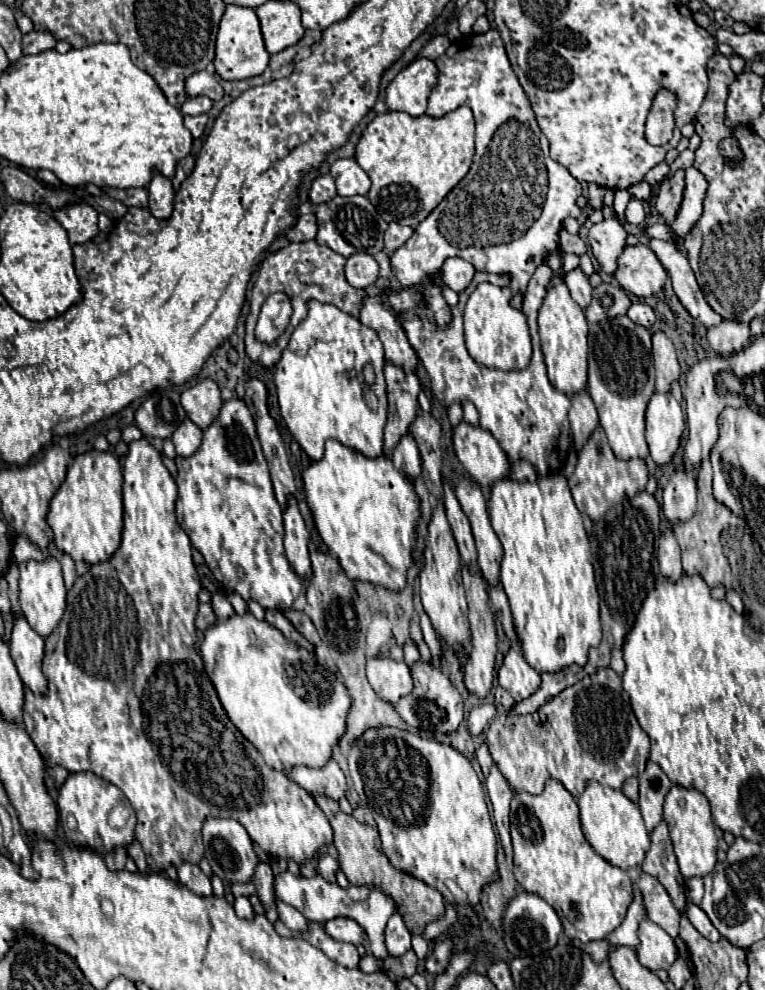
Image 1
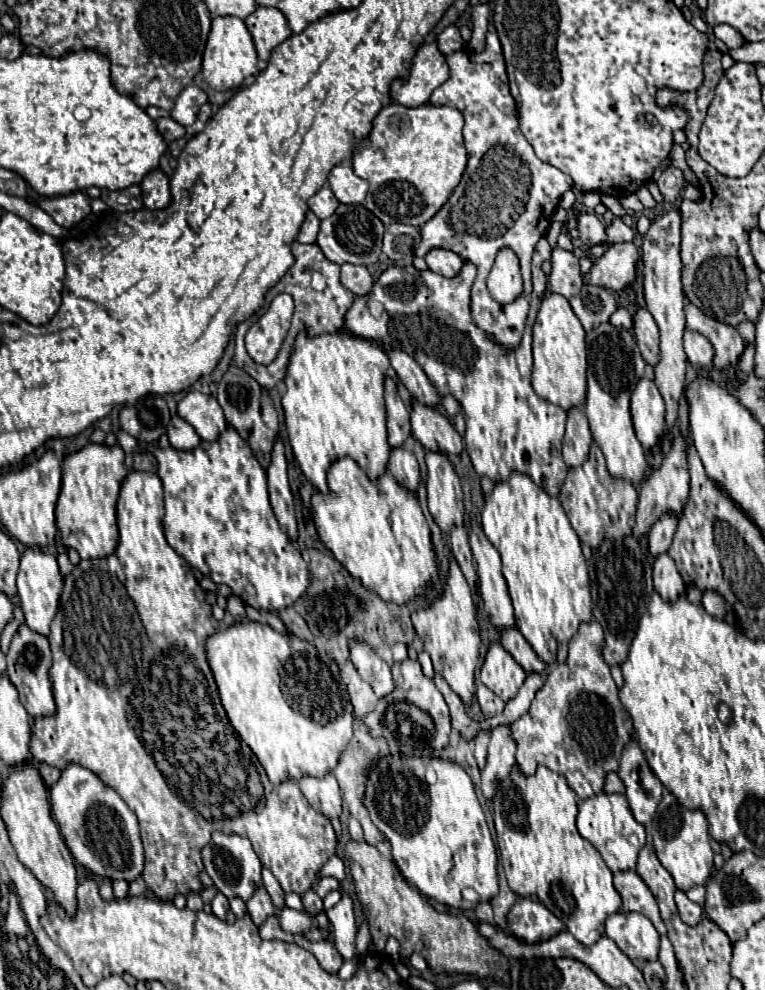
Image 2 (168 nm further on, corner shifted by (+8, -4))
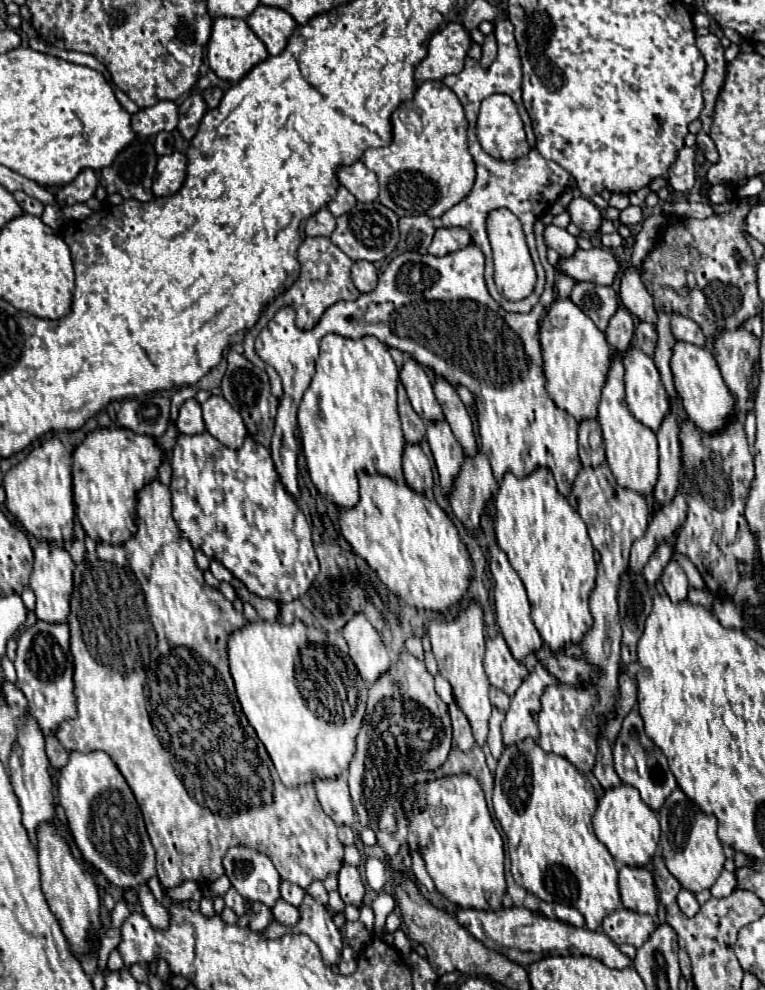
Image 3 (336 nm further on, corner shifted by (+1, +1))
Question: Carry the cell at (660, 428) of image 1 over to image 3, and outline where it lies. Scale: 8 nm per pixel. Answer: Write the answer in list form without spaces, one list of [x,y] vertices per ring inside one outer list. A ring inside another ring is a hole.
[[[630,349],[626,359],[626,403],[630,413],[654,433],[658,431],[666,411],[666,389],[654,361],[638,349]]]

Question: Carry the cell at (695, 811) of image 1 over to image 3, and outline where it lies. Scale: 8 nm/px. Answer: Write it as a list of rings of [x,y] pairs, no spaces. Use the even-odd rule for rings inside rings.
[[[674,789],[672,795],[666,799],[664,807],[658,811],[662,837],[660,837],[660,851],[666,861],[668,871],[680,881],[680,885],[692,893],[710,889],[718,879],[720,871],[724,869],[724,853],[722,843],[716,835],[718,823],[714,815],[700,811],[696,803],[692,803],[682,789]]]

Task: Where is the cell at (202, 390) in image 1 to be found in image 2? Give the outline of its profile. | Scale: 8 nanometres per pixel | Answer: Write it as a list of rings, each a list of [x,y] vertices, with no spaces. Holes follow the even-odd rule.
[[[189,392],[177,404],[177,414],[187,420],[207,442],[215,442],[227,430],[227,420],[219,402],[213,396],[201,392]]]

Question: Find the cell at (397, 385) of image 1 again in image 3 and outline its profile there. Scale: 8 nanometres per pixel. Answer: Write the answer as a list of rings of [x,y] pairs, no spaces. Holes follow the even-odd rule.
[[[402,383],[398,385],[398,413],[400,413],[400,421],[402,421],[402,431],[404,431],[406,443],[420,443],[426,437],[426,425],[414,413]]]

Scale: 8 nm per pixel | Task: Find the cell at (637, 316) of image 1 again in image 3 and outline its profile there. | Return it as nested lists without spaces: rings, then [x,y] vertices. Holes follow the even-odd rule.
[[[620,307],[614,317],[610,319],[610,325],[606,329],[606,339],[608,339],[608,345],[616,351],[622,351],[626,349],[630,343],[632,343],[632,337],[634,337],[634,321],[632,321],[632,315],[626,307]]]

